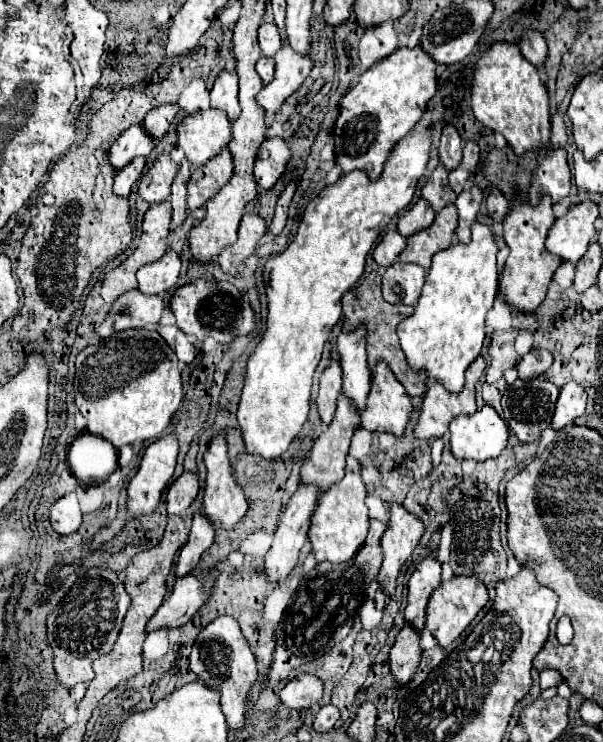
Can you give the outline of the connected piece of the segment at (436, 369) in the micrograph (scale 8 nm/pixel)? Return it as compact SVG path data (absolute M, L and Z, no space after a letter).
M472 224L472 240L468 244L454 244L446 250L436 252L432 258L430 274L426 276L426 284L422 296L414 308L414 314L398 324L400 346L406 354L406 360L412 368L424 368L428 372L428 380L442 382L450 392L460 392L464 388L464 372L480 356L486 338L486 314L494 306L498 296L498 266L496 266L498 246L492 230L486 224Z

